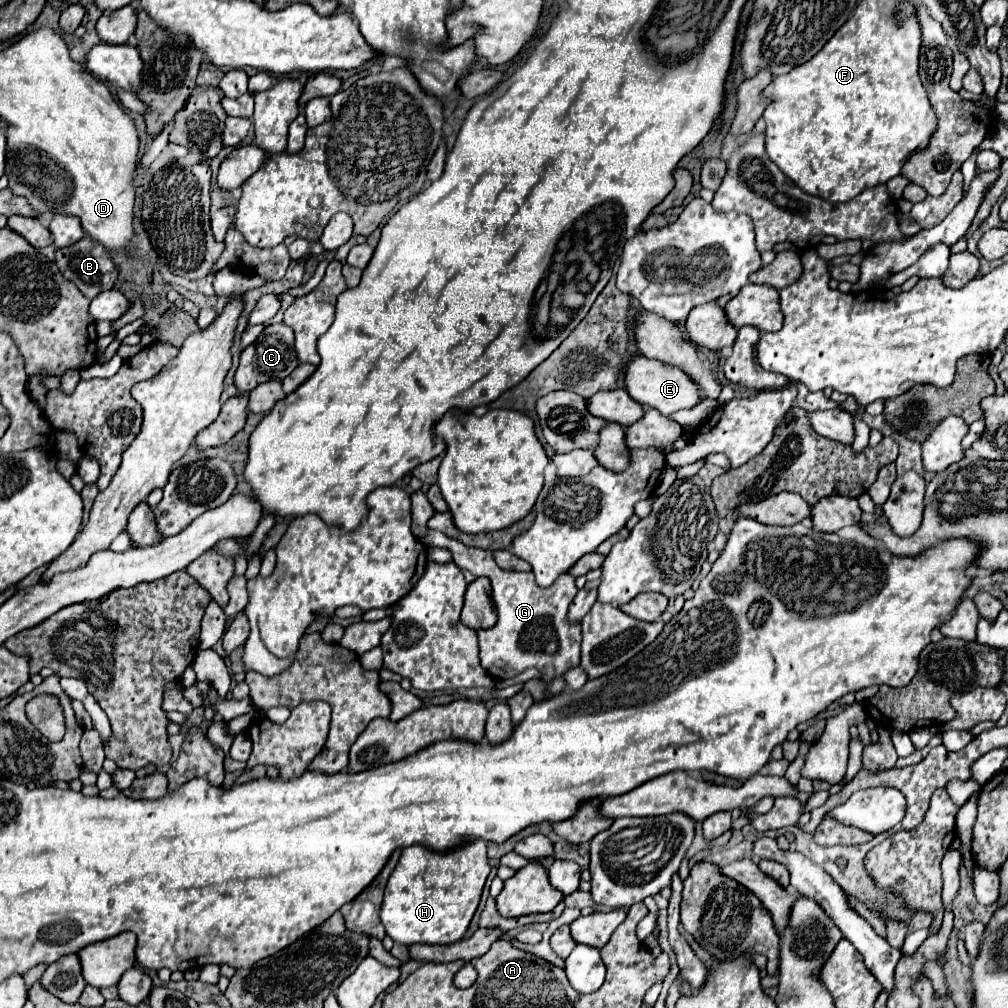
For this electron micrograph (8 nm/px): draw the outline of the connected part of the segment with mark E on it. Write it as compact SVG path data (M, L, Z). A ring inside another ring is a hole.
M636 356L630 360L630 364L626 368L626 388L628 388L628 394L636 402L640 402L642 406L656 408L664 416L670 416L676 410L694 408L696 404L706 400L706 394L700 390L700 386L688 374L684 374L680 368L662 364L658 360L648 360L646 356Z

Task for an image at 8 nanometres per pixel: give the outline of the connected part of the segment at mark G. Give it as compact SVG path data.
M430 530L428 532L428 540L424 540L426 546L438 546L438 548L448 548L454 554L454 562L458 568L470 570L474 576L486 576L492 582L492 602L498 614L498 622L488 628L488 630L478 630L478 640L480 640L480 662L482 668L494 679L514 678L516 674L524 672L526 668L536 668L542 676L542 680L548 684L554 678L560 678L564 672L568 672L570 668L576 668L580 664L580 624L568 624L566 622L566 612L570 602L574 600L578 588L574 586L574 578L570 574L564 574L556 580L556 584L552 584L552 588L540 588L534 582L532 572L508 572L502 570L496 562L490 550L480 550L480 548L470 548L464 546L462 542L444 536L442 532Z

